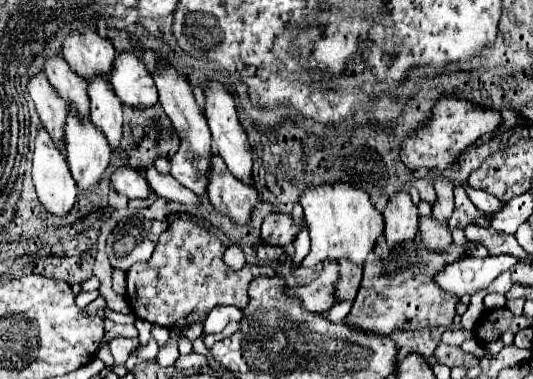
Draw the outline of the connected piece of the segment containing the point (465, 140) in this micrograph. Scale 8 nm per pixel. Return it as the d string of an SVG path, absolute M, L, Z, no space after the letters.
M442 95L438 103L432 109L432 119L420 127L416 133L404 139L402 145L402 161L412 169L450 169L456 161L456 157L472 145L476 139L480 139L486 133L494 133L500 125L500 115L492 109L484 111L482 107L476 107L468 103L466 99L456 99L452 95Z

